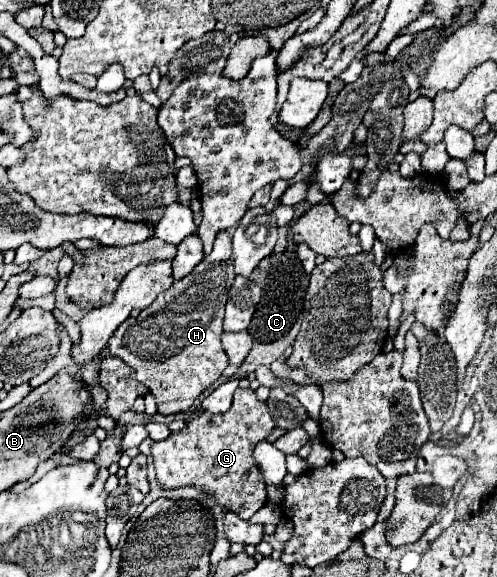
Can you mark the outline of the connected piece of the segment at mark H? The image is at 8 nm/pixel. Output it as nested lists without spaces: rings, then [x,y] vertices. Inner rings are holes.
[[[220,232],[210,256],[206,256],[188,276],[174,280],[172,288],[164,290],[140,312],[140,316],[124,320],[108,340],[104,356],[118,356],[136,370],[136,378],[156,396],[160,414],[188,410],[200,392],[212,386],[228,366],[220,334],[232,282],[232,238],[228,232]]]

